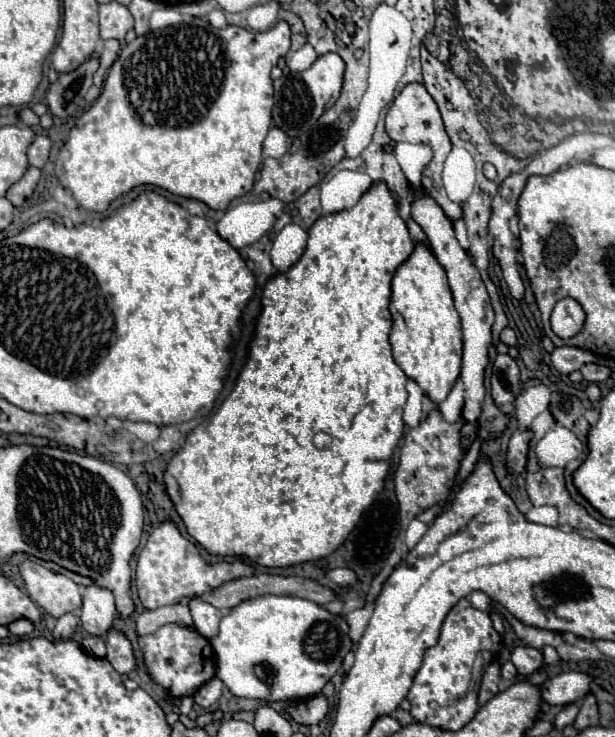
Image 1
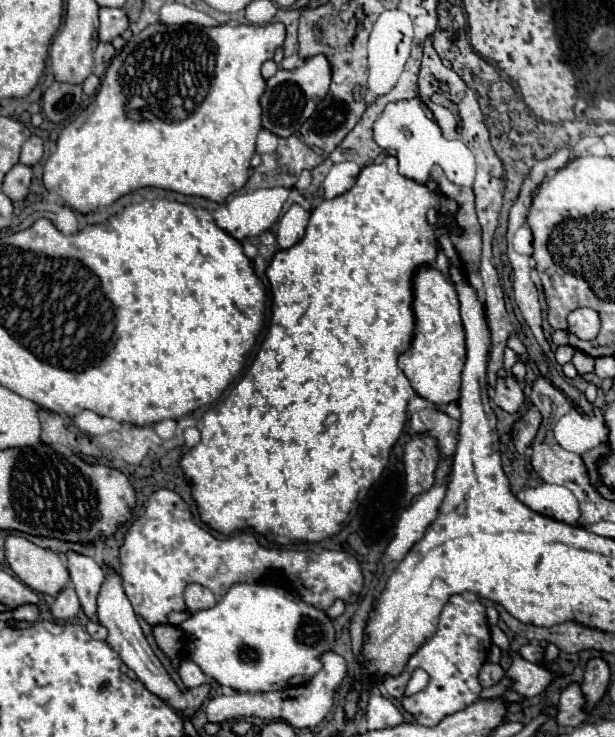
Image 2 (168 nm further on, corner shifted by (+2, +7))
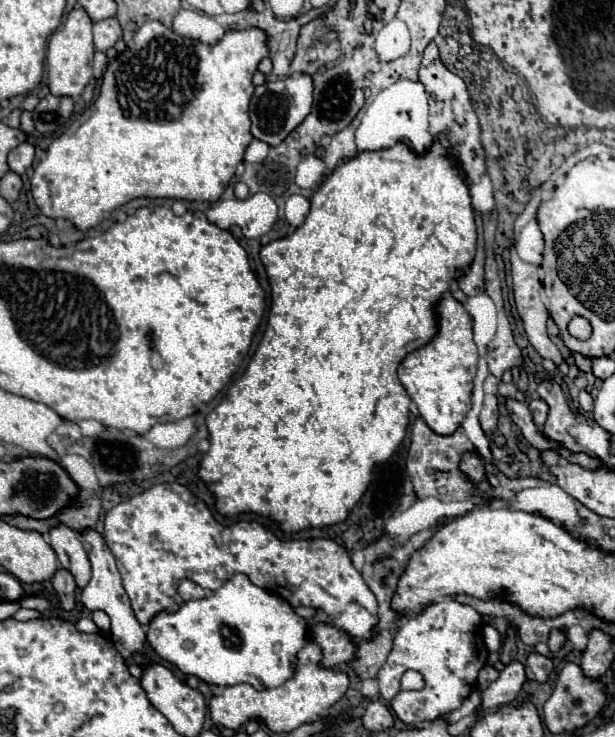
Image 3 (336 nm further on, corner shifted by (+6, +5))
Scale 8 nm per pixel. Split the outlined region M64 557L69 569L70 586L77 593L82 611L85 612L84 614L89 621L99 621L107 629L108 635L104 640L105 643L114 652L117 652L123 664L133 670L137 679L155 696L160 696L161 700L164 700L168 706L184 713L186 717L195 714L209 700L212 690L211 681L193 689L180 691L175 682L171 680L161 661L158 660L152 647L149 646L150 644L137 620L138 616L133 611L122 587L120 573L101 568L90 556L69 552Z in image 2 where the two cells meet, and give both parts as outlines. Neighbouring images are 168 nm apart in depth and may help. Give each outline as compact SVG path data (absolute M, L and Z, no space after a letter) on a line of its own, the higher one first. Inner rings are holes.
M69 552L64 557L69 569L70 586L72 586L74 588L74 592L77 593L82 611L85 612L84 614L89 621L98 621L97 595L99 595L103 583L105 583L107 570L97 565L96 561L90 556L83 556L76 552Z
M112 570L106 571L105 583L103 583L101 591L97 595L97 607L98 621L107 629L108 633L107 638L104 640L105 643L114 652L117 652L123 664L126 664L128 668L135 672L137 679L144 684L145 688L148 688L155 696L160 696L161 700L164 700L168 706L184 713L186 717L195 714L209 700L212 690L211 681L193 689L180 691L175 682L171 680L168 671L158 660L158 657L153 652L154 650L149 646L150 644L147 642L144 632L142 632L137 620L138 616L133 611L133 607L131 607L131 603L129 603L129 599L127 599L122 587L120 573Z

